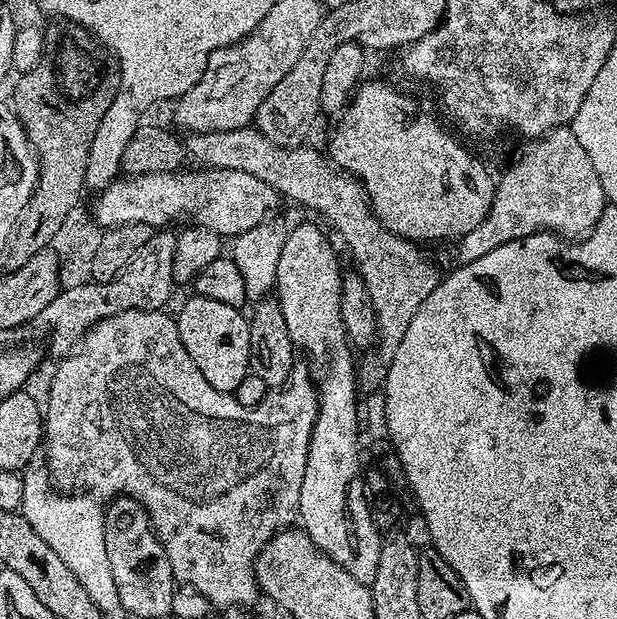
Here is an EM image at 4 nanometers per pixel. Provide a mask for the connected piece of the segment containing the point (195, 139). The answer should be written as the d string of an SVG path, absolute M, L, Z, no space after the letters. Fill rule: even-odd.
M243 126L230 132L189 133L182 145L187 157L196 161L193 163L213 170L250 172L250 176L258 176L258 180L270 183L277 194L287 201L289 198L292 202L301 202L317 210L326 221L332 222L356 261L355 269L369 290L377 318L375 343L363 351L364 359L359 359L356 380L361 391L379 391L394 360L394 352L398 344L402 344L406 328L410 328L410 320L414 320L418 308L422 308L422 300L426 300L426 296L430 296L430 292L434 292L440 283L441 271L436 271L435 264L427 262L420 255L421 247L417 243L398 237L378 221L357 179L347 172L341 172L321 151L320 155L308 144L292 149L277 147L257 129Z

